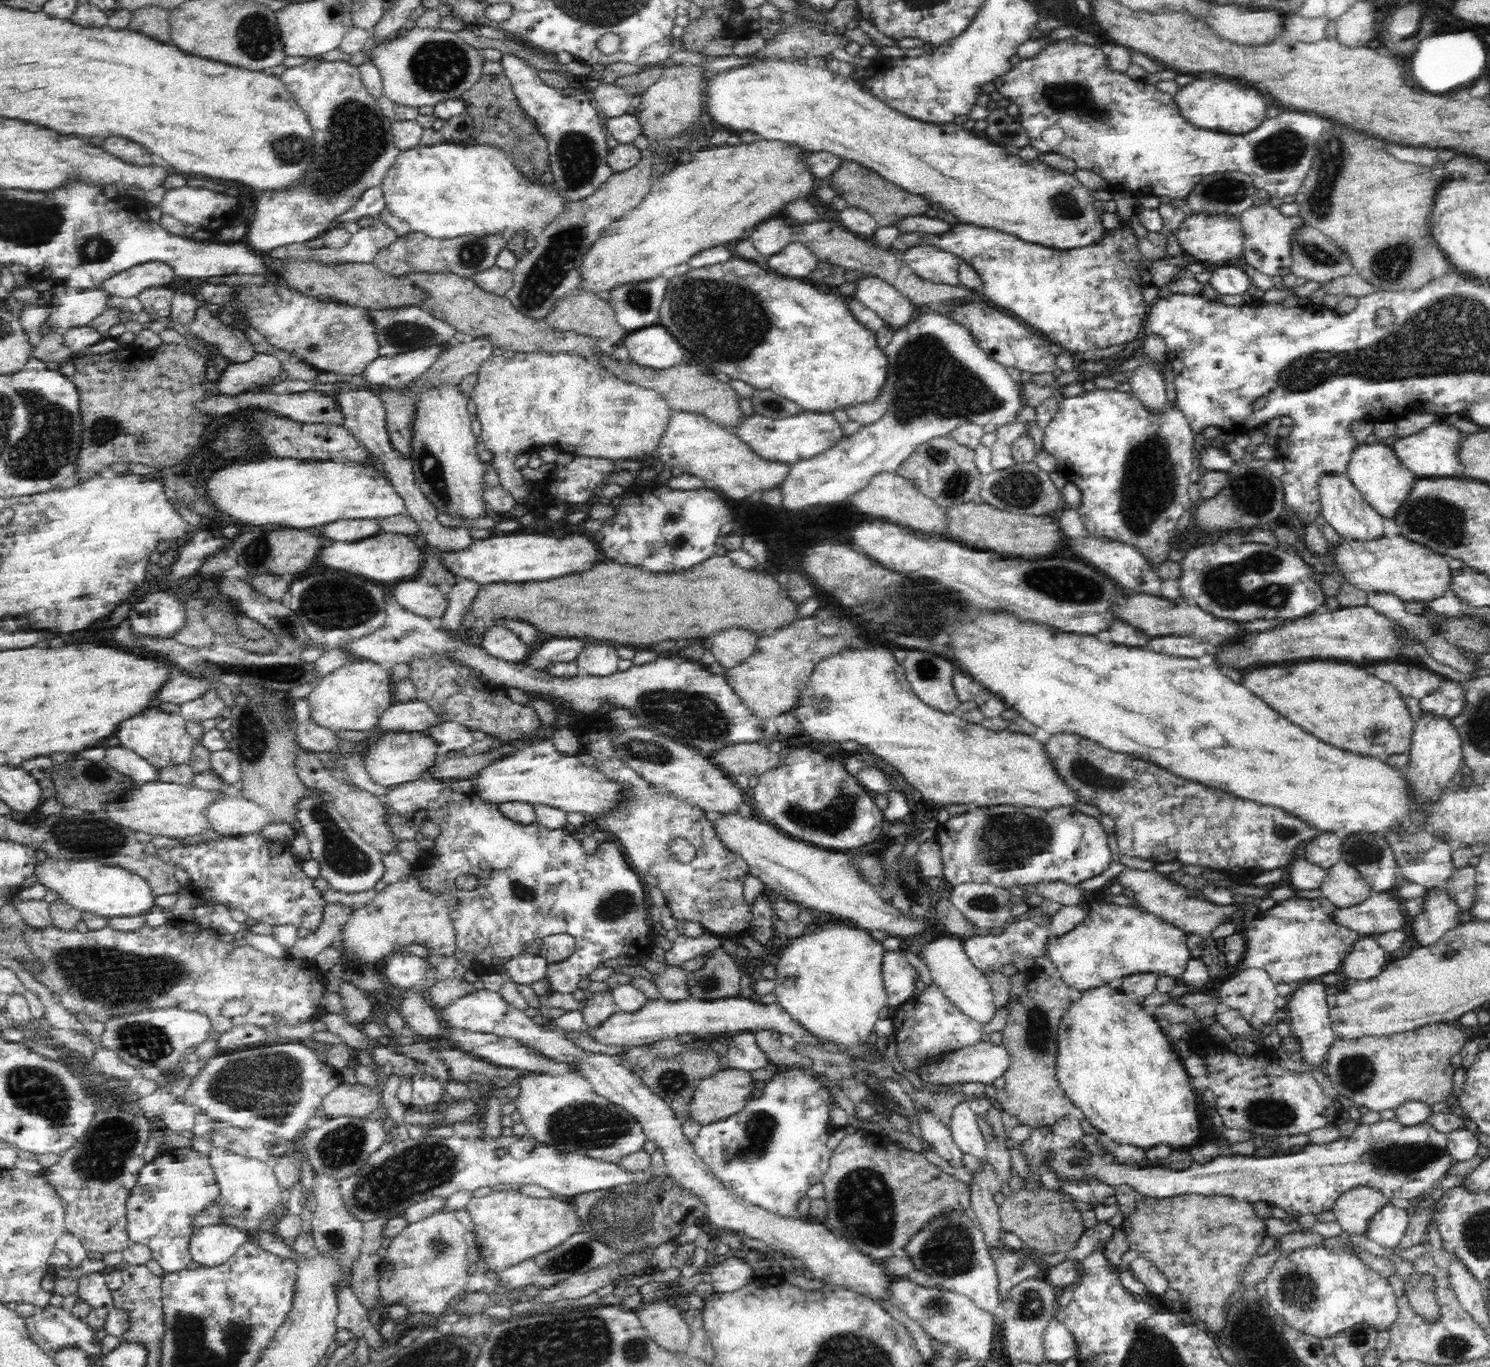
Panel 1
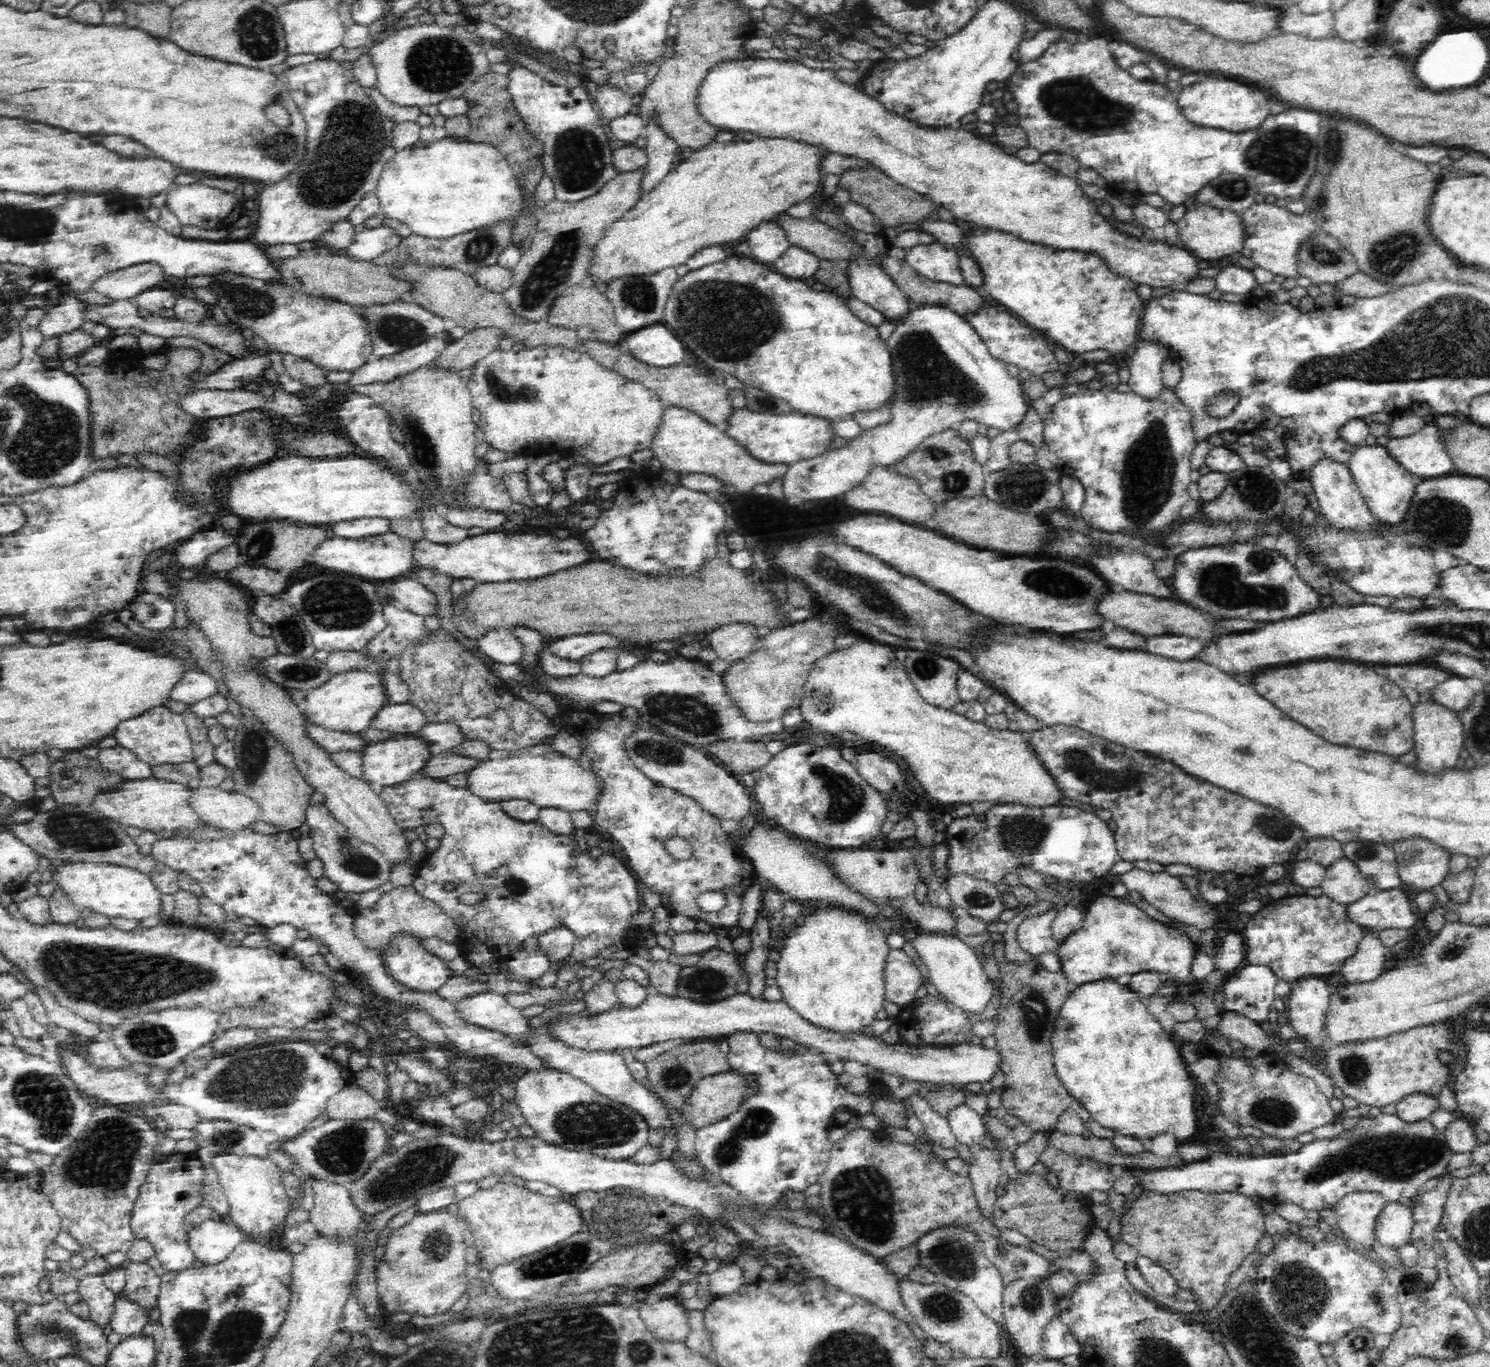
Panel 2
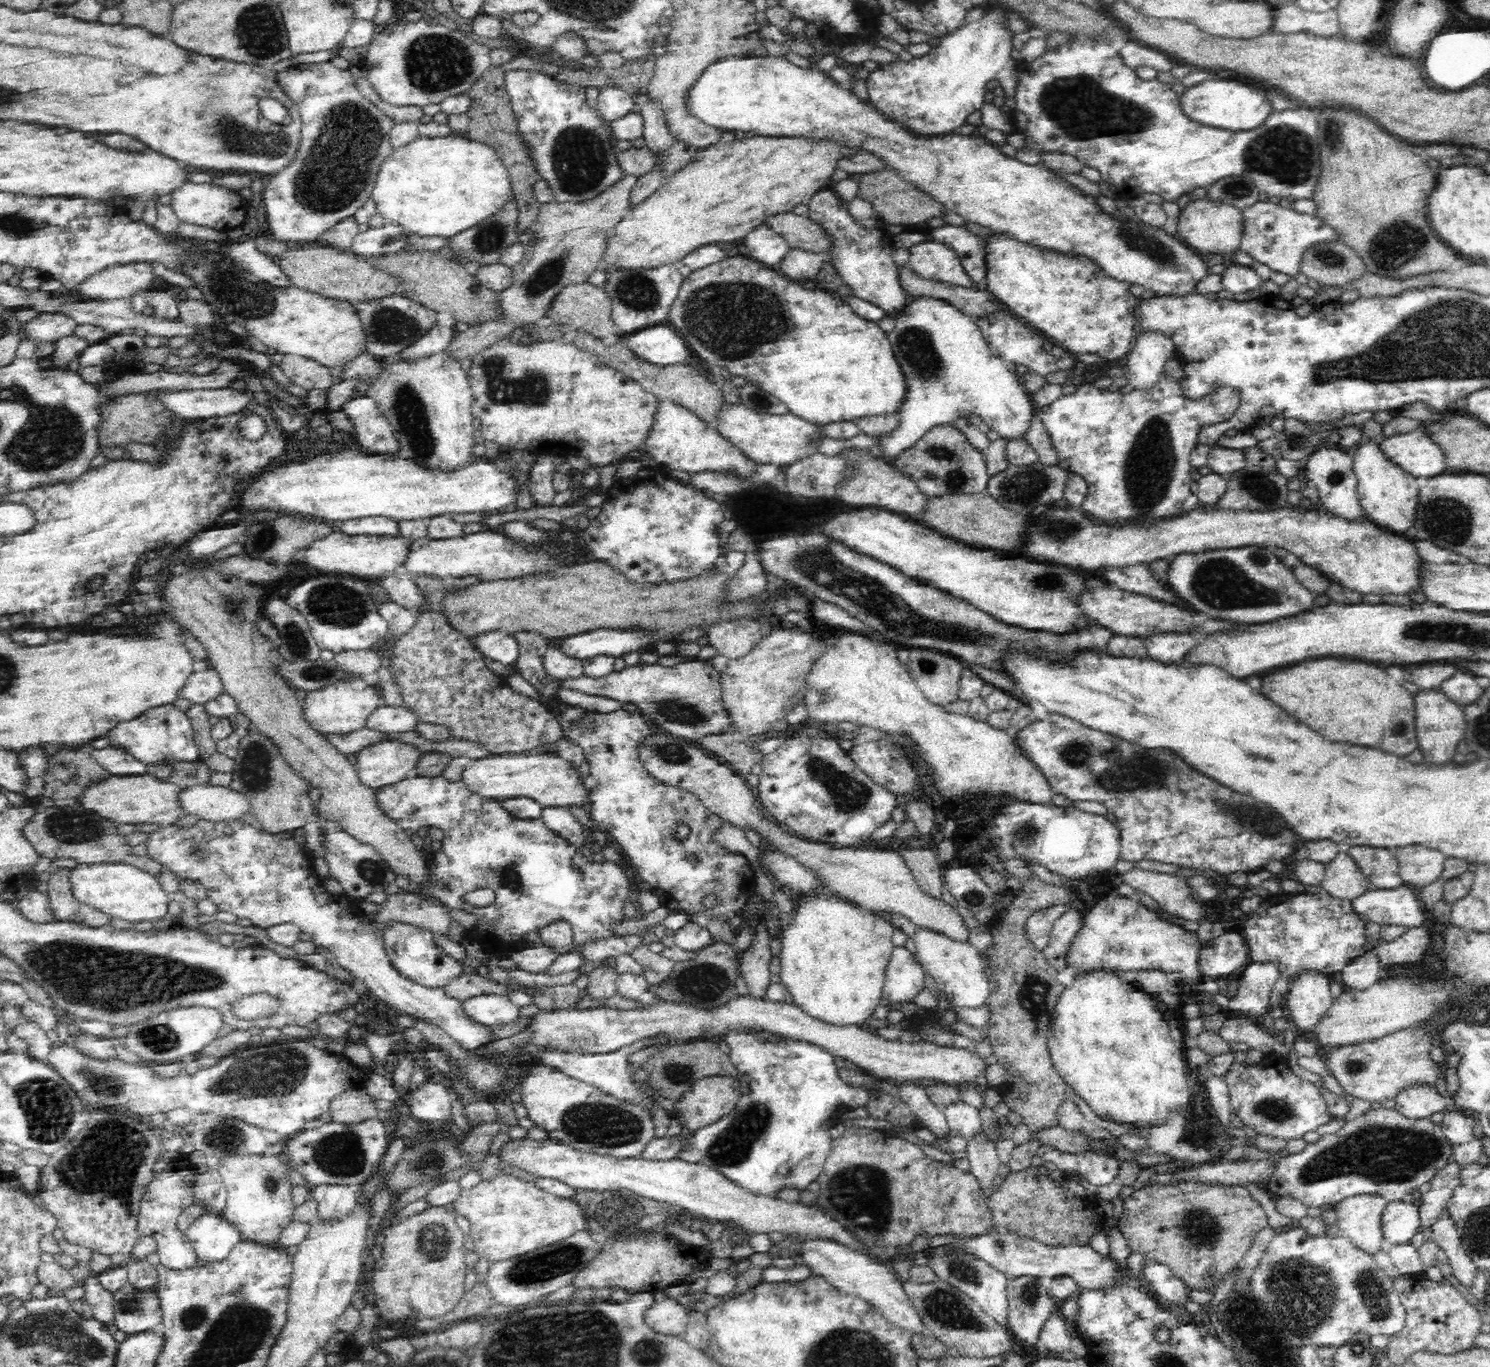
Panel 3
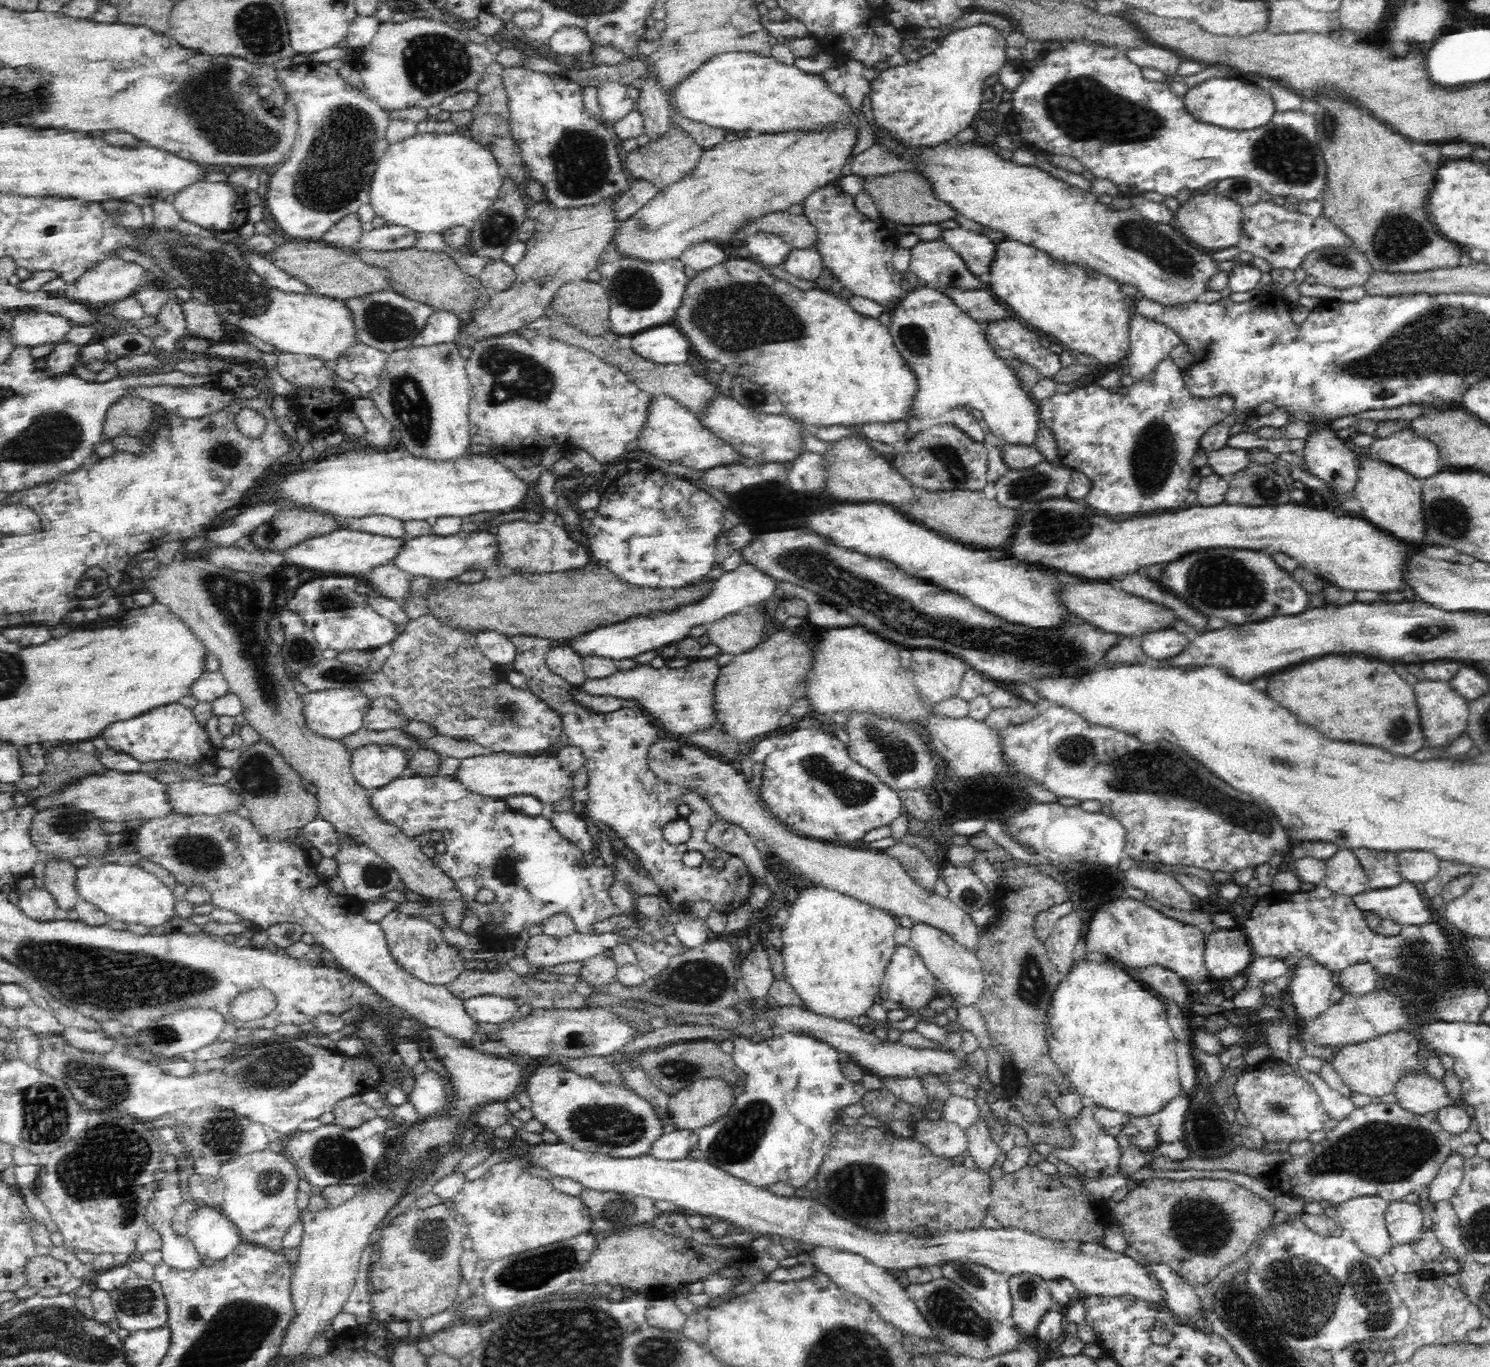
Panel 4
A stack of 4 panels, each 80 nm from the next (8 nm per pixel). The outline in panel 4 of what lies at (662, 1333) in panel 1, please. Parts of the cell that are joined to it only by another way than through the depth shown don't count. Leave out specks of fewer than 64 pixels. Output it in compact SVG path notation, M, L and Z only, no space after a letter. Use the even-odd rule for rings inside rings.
M671 1297L651 1299L645 1311L645 1318L650 1325L661 1330L681 1330L687 1320Z

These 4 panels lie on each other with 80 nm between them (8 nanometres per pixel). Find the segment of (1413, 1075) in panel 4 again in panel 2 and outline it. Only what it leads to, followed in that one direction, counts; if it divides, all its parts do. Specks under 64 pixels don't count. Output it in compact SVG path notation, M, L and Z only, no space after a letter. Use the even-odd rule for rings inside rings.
M1414 1091L1406 1093L1395 1102L1398 1116L1406 1122L1426 1120L1440 1108L1438 1098L1430 1093Z

